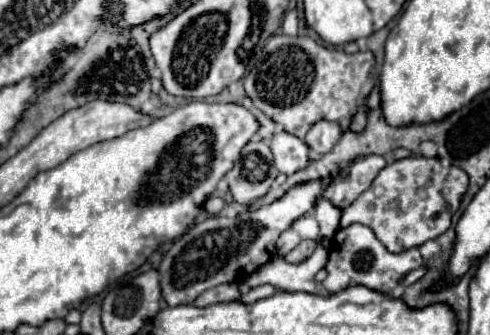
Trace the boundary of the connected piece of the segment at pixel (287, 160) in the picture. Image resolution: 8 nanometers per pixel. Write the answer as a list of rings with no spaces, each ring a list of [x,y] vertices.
[[[277,132],[271,140],[271,150],[277,170],[287,176],[299,172],[301,168],[307,168],[307,164],[311,162],[309,146],[289,132]]]

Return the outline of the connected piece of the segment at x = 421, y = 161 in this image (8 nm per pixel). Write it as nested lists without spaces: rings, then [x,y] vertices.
[[[403,158],[387,164],[373,184],[343,210],[341,228],[355,222],[369,226],[389,252],[417,248],[427,240],[437,238],[451,226],[451,216],[459,208],[469,176],[457,166],[441,166],[437,158]]]

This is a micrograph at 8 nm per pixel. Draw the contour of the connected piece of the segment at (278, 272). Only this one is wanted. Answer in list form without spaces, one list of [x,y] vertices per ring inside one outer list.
[[[317,246],[311,258],[307,258],[301,264],[289,264],[281,256],[275,256],[269,260],[269,264],[263,264],[253,272],[253,276],[247,278],[247,284],[251,288],[261,284],[271,284],[277,290],[285,292],[315,292],[315,274],[327,264],[329,252],[323,246]]]

